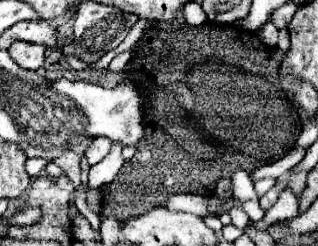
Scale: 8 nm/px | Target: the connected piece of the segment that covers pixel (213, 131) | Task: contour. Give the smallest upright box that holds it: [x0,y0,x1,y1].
[100,21,302,223]

